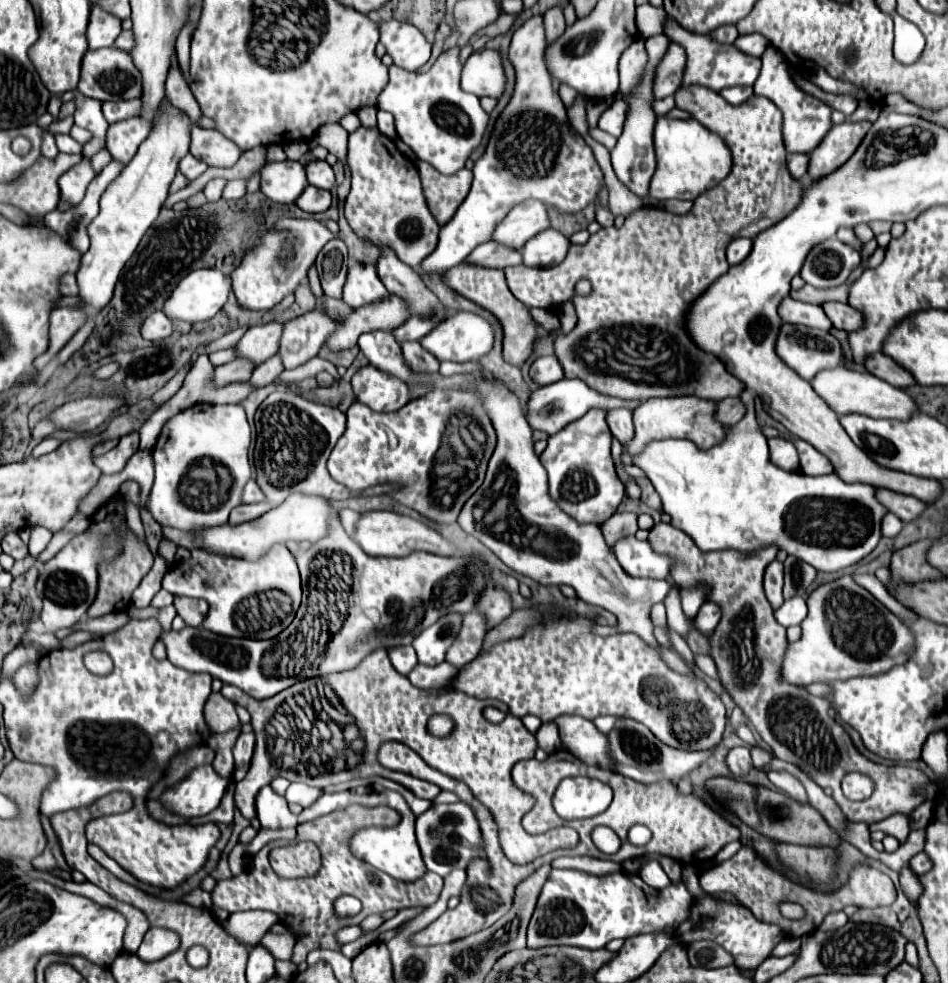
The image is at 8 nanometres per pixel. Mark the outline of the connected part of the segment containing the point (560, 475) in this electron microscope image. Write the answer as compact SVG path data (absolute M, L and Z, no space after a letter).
M589 409L581 419L569 423L561 433L547 441L541 463L549 475L549 495L557 505L579 523L605 523L619 507L625 489L617 479L611 459L611 433L607 427L607 411Z

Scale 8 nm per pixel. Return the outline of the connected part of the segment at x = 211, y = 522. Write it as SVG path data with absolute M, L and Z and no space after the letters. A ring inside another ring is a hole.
M197 403L175 417L171 417L163 429L161 435L153 447L153 459L155 459L155 483L149 495L147 509L155 517L157 523L175 527L181 531L201 531L211 529L227 523L227 517L233 507L241 505L243 487L251 477L251 467L247 459L251 443L251 427L245 417L245 409L241 405L209 405L209 403ZM193 487L199 487L201 493L193 495Z

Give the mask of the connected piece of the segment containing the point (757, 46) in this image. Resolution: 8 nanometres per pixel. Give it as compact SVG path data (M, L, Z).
M751 33L751 35L739 35L737 41L735 41L735 47L745 51L745 53L753 53L753 57L761 55L765 49L767 49L767 39L757 35L757 33Z

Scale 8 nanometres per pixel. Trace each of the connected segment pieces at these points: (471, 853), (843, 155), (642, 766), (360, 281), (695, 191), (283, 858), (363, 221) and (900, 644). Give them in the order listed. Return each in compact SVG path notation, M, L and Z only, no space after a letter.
M439 803L427 809L417 817L417 841L423 853L423 861L429 871L445 877L453 869L467 869L467 865L477 859L485 857L483 837L479 829L479 821L473 809L467 803Z
M859 121L859 123L841 123L833 125L833 129L827 133L827 137L819 143L819 147L811 153L809 161L809 181L819 181L827 175L831 175L835 169L845 165L849 157L857 151L859 143L867 135L871 123Z
M621 717L615 723L615 727L607 733L607 743L609 743L609 759L615 767L615 771L625 777L631 777L635 781L641 781L641 783L653 783L659 779L679 781L711 755L711 751L689 753L689 751L665 747L643 723L639 723L635 719L627 719L627 717Z
M353 263L347 273L347 281L343 287L343 301L351 307L363 307L369 303L375 303L383 299L387 289L377 277L377 271L373 265L363 265L363 263Z
M659 117L655 123L655 153L657 153L657 171L651 177L649 183L649 197L655 201L667 201L667 199L697 199L707 189L715 187L719 181L723 181L731 171L731 151L723 143L723 139L703 127L697 119L667 119Z
M309 841L273 849L271 857L273 857L273 871L279 877L287 879L313 877L321 867L321 853Z
M359 127L349 135L347 165L351 171L351 191L345 201L349 227L365 241L393 249L409 267L421 265L437 247L439 225L427 209L415 163L401 155L379 129Z
M845 575L833 583L825 583L825 585L817 587L809 595L807 607L809 607L809 615L801 623L803 635L799 641L789 643L789 649L787 649L785 661L783 661L783 669L781 669L783 679L793 685L805 687L805 685L811 685L817 681L827 683L827 681L845 681L845 679L863 677L863 675L867 675L867 677L883 675L883 673L891 671L895 665L907 663L909 657L913 655L915 639L913 639L913 633L909 631L909 627L899 617L895 617L885 605L881 605L867 589L857 585L849 575Z

